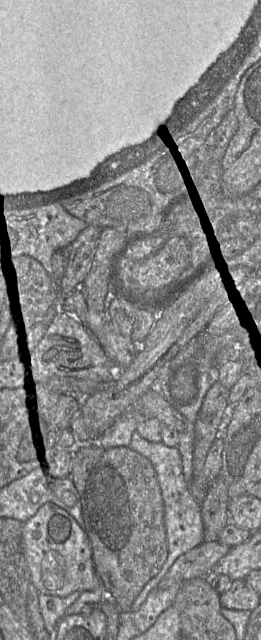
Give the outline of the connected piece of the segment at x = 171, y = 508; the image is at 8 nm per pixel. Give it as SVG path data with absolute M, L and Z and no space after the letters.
M137 431L132 435L130 448L149 459L156 471L165 507L164 524L168 544L168 556L161 571L144 586L132 604L132 612L135 612L141 607L150 592L157 588L174 562L180 556L204 542L204 524L202 520L201 504L197 502L192 495L189 483L184 476L180 450L175 447L169 447L163 443L150 442L143 438Z

